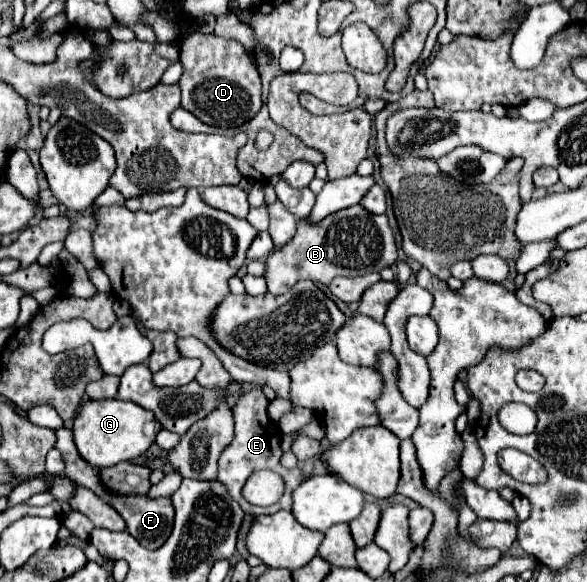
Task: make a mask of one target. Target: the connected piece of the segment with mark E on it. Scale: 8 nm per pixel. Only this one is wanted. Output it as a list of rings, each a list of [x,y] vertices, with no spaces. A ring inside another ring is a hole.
[[[259,387],[257,389],[249,389],[249,391],[239,395],[237,403],[233,405],[233,415],[237,417],[237,435],[235,435],[235,441],[223,451],[223,455],[219,459],[219,481],[227,487],[227,493],[231,493],[231,499],[235,499],[243,507],[243,511],[249,513],[249,515],[275,513],[279,509],[291,509],[291,491],[303,481],[299,469],[283,469],[279,465],[279,457],[281,457],[281,433],[277,429],[277,425],[269,419],[267,405],[269,405],[269,399],[263,395],[263,391]],[[259,469],[271,469],[277,475],[281,475],[281,479],[285,481],[285,493],[283,493],[283,497],[275,505],[255,507],[255,505],[247,503],[241,497],[241,487],[245,485],[247,477],[253,471],[259,471]]]

